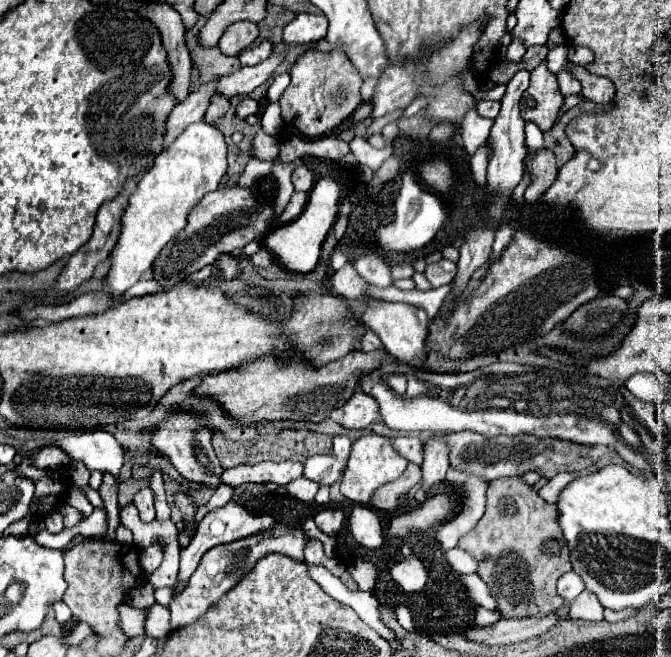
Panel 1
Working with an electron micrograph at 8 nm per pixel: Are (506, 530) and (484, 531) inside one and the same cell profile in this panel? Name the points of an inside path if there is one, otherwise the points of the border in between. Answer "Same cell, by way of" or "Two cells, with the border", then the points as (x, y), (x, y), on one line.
Same cell, by way of (488, 530)

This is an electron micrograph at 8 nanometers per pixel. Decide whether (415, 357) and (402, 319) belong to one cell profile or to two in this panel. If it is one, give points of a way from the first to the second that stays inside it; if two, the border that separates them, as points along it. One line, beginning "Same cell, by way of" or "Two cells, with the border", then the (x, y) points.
Same cell, by way of (416, 347)

